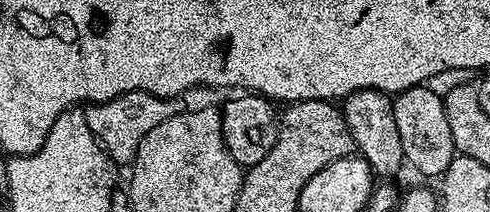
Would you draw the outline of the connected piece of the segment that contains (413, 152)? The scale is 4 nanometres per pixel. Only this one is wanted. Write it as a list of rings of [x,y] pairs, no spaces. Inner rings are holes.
[[[424,84],[396,93],[392,101],[395,124],[398,127],[399,138],[402,139],[405,164],[425,176],[434,176],[434,178],[443,176],[456,152],[454,142],[451,140],[451,130],[448,129],[442,95]]]

